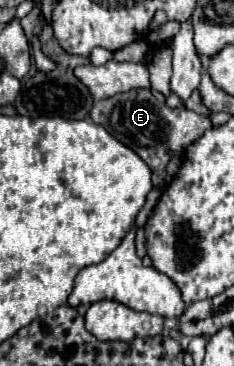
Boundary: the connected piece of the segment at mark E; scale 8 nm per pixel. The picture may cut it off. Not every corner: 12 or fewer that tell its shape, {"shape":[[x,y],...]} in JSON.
{"shape":[[147,89],[97,101],[91,119],[155,177],[209,115],[171,109]]}

